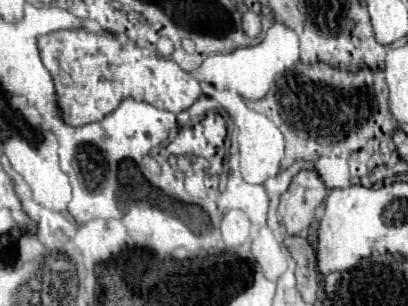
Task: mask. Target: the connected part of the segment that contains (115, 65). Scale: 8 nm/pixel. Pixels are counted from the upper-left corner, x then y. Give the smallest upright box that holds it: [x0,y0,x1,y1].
[38,29,202,127]

